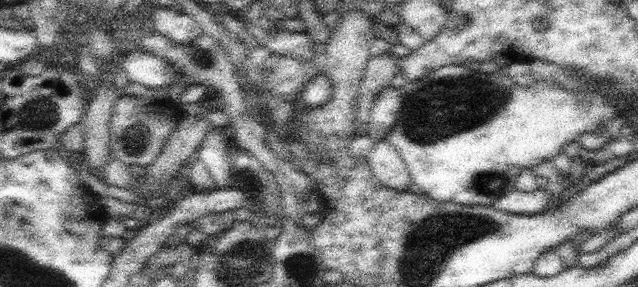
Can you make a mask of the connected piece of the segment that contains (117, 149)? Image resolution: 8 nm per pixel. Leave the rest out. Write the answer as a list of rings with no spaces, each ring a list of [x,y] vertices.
[[[133,95],[119,97],[110,124],[110,146],[114,161],[121,161],[126,166],[136,164],[147,168],[152,165],[163,152],[170,134],[176,130],[182,113],[172,101],[149,105]]]

